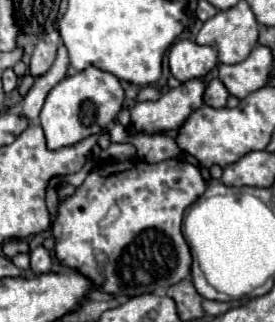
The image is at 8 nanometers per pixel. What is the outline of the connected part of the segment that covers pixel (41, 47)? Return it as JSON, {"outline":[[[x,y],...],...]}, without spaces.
{"outline":[[[57,28],[39,40],[39,44],[35,46],[35,52],[31,56],[31,64],[29,64],[31,76],[35,76],[35,78],[43,76],[51,68],[51,64],[55,62],[55,54],[57,54],[60,42],[61,37]]]}

